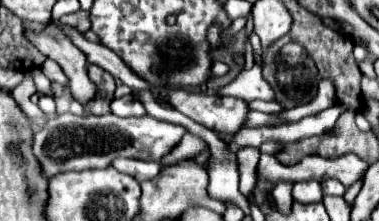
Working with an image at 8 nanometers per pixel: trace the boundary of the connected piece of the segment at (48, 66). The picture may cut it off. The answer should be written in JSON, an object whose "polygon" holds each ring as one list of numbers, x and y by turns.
{"polygon":[[45,60,45,62,41,64,41,70,43,70,43,74,45,74,51,82,57,82,57,84,61,84,61,86,69,86,69,78,67,78,65,72,61,70,61,66,57,66,53,60]]}

